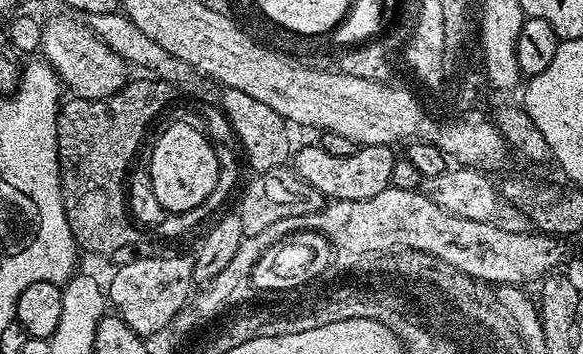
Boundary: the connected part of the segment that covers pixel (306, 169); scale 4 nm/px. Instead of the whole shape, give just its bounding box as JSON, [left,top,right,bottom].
[295,144,395,200]

